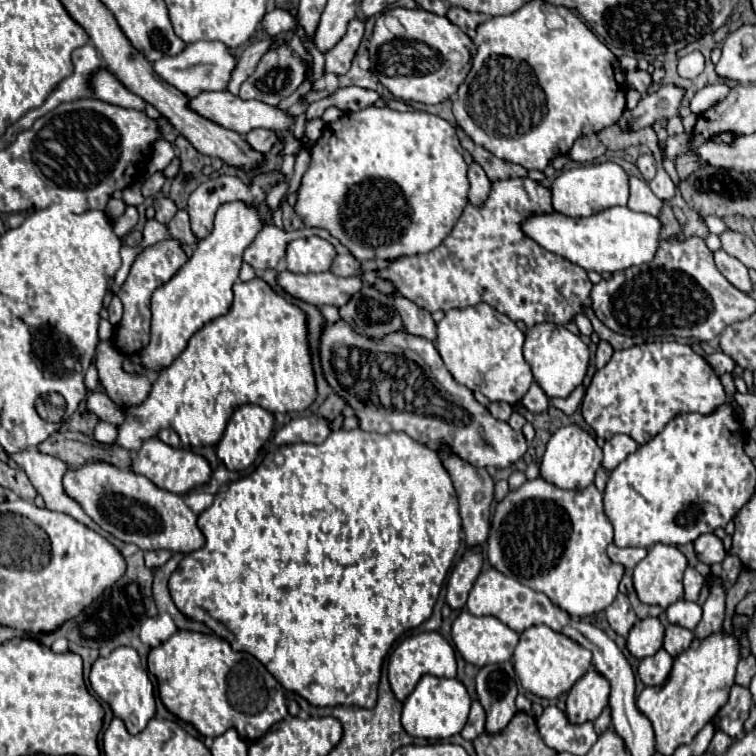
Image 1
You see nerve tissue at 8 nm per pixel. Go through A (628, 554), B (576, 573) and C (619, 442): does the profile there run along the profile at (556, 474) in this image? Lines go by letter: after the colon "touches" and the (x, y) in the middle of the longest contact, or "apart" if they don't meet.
A: apart
B: touches (561, 488)
C: touches (602, 457)

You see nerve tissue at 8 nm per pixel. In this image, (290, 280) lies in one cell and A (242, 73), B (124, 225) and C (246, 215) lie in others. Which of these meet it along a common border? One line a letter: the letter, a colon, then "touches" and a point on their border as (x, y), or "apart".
A: apart
B: apart
C: apart

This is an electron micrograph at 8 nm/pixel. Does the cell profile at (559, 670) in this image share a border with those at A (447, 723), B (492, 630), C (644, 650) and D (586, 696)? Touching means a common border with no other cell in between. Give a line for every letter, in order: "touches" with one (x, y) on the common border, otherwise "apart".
A: apart
B: touches (515, 646)
C: apart
D: touches (576, 681)

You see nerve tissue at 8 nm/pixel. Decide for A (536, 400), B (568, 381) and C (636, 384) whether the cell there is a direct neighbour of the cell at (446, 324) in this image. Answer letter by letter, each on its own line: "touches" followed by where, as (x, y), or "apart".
A: touches (526, 392)
B: touches (526, 360)
C: apart

